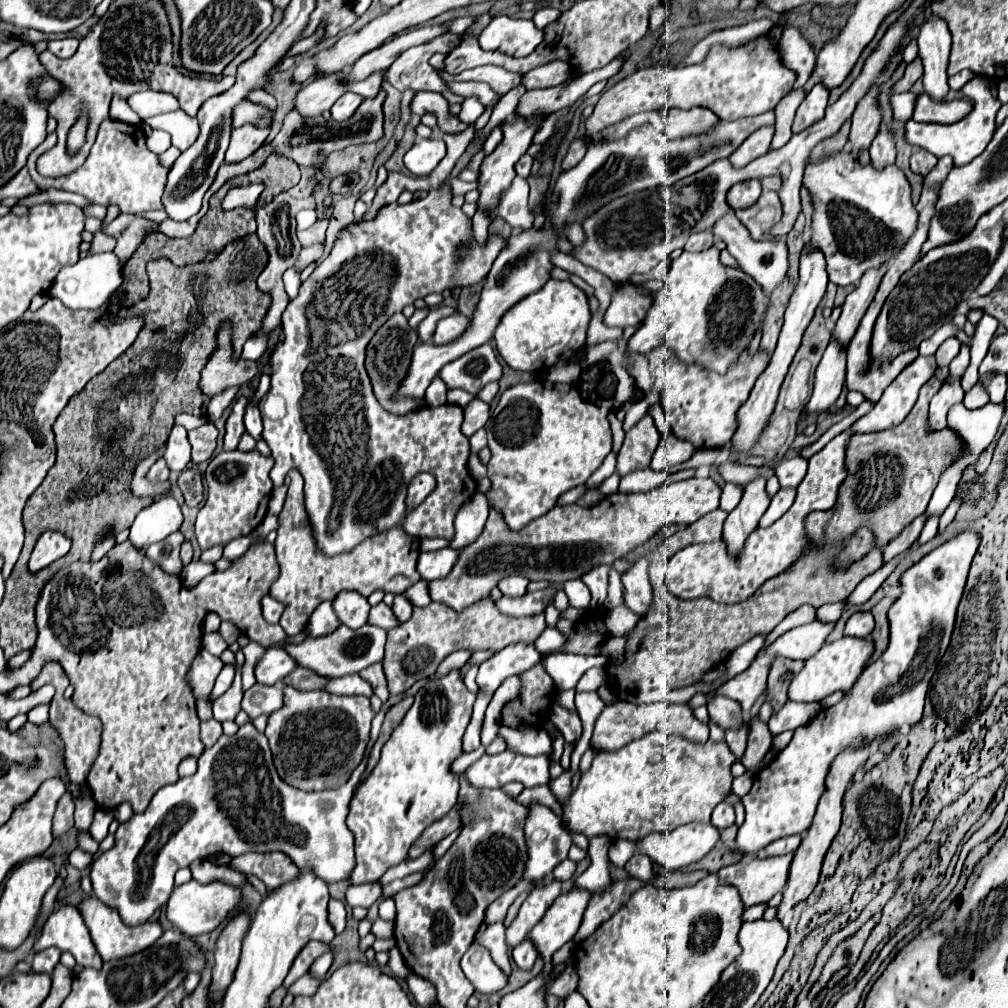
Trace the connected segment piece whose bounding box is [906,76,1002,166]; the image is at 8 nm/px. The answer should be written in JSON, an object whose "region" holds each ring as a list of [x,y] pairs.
{"region":[[[974,78],[970,80],[962,92],[973,102],[973,110],[962,120],[960,124],[950,124],[950,126],[940,126],[940,124],[928,124],[928,128],[920,128],[920,124],[916,124],[914,120],[908,120],[906,124],[906,140],[908,144],[916,144],[924,150],[928,150],[930,154],[934,154],[936,158],[942,156],[952,156],[954,166],[962,166],[968,164],[970,160],[974,160],[978,154],[984,152],[984,148],[988,146],[988,142],[992,140],[992,134],[996,130],[996,112],[1000,110],[1000,102],[990,94],[990,88],[986,86],[988,80],[986,78]]]}

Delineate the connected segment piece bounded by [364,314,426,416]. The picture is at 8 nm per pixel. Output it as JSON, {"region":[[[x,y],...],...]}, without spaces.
{"region":[[[394,314],[390,320],[384,322],[384,326],[372,336],[372,340],[366,346],[364,366],[372,380],[374,396],[382,404],[382,408],[394,416],[404,416],[404,414],[416,412],[422,406],[426,406],[426,402],[418,400],[418,398],[394,398],[396,390],[408,376],[408,368],[412,362],[412,352],[414,352],[416,342],[418,342],[418,336],[416,336],[416,330],[408,326],[408,318],[404,314]]]}

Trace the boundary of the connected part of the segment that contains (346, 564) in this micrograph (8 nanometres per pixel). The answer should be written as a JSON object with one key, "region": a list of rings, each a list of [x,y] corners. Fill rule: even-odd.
{"region":[[[290,470],[290,478],[292,482],[288,486],[284,508],[278,516],[280,528],[274,542],[280,574],[270,586],[270,594],[286,606],[282,614],[282,628],[288,636],[300,634],[314,608],[324,600],[334,600],[344,590],[354,590],[364,598],[368,598],[374,590],[382,590],[384,594],[392,592],[396,596],[420,580],[420,574],[416,570],[420,542],[414,536],[406,534],[402,526],[374,534],[354,550],[340,556],[326,556],[324,552],[320,552],[316,548],[312,526],[304,508],[304,480],[296,470]]]}

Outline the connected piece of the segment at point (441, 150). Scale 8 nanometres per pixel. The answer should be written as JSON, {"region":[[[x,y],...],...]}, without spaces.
{"region":[[[440,138],[416,140],[416,144],[404,156],[404,166],[414,176],[428,176],[444,158],[444,154],[446,154],[446,146]]]}

